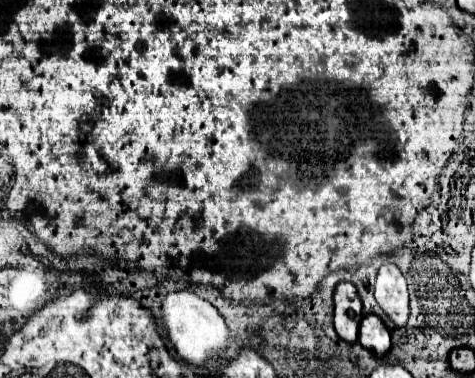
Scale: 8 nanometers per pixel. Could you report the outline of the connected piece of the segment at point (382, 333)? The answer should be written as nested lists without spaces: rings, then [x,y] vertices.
[[[364,315],[358,337],[360,343],[370,349],[376,357],[382,357],[390,351],[390,333],[378,315]]]

